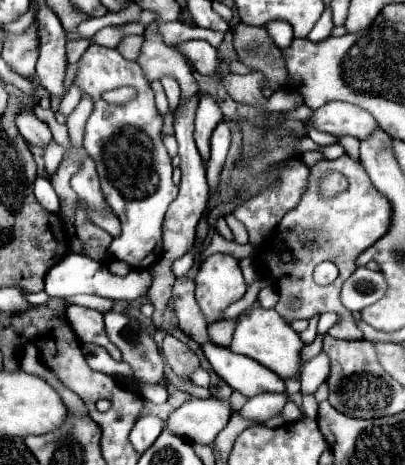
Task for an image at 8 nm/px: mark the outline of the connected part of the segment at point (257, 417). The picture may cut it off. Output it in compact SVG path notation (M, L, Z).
M260 394L260 396L254 396L250 398L242 410L240 410L240 416L244 420L250 420L254 424L264 424L266 420L278 416L282 412L286 404L286 394Z

